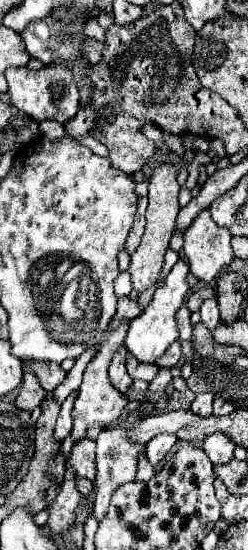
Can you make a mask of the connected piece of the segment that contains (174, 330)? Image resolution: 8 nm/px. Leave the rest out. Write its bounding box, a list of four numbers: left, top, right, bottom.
[126,261,188,365]

